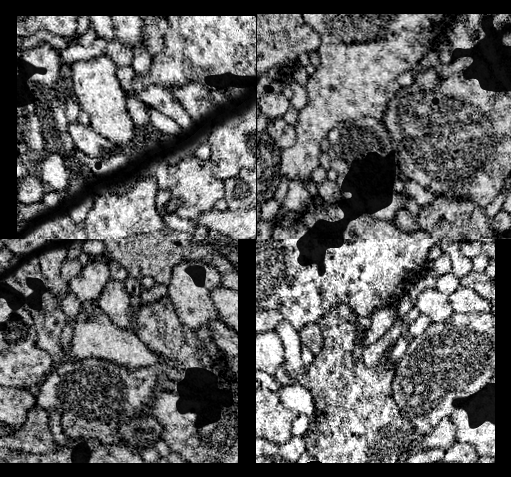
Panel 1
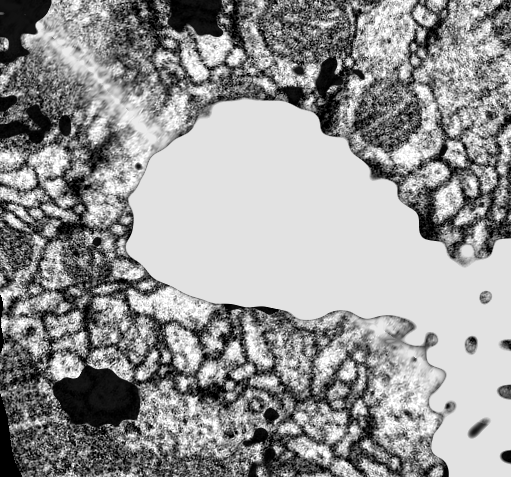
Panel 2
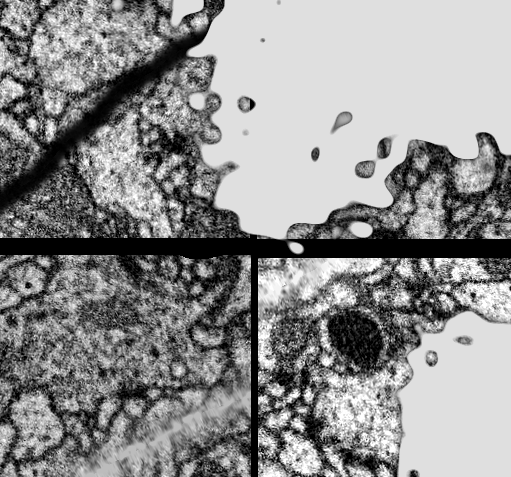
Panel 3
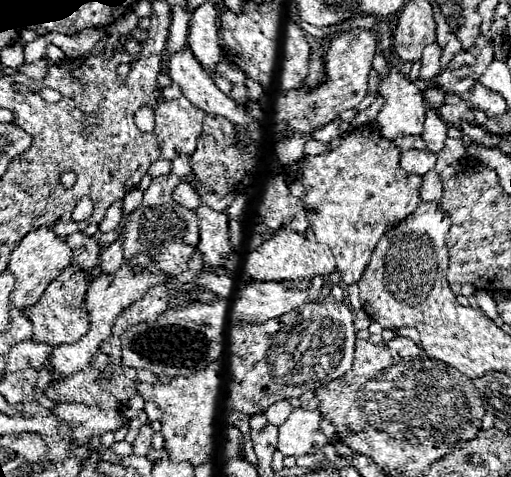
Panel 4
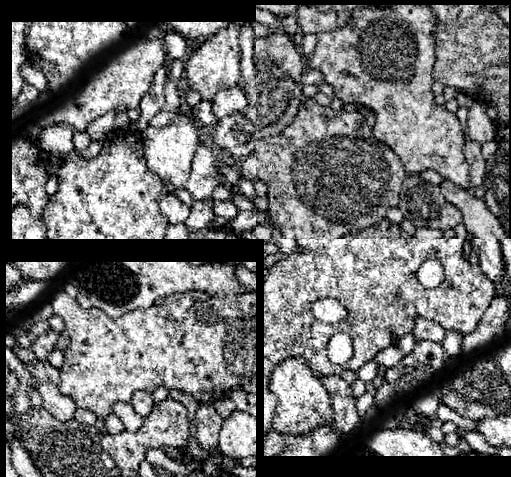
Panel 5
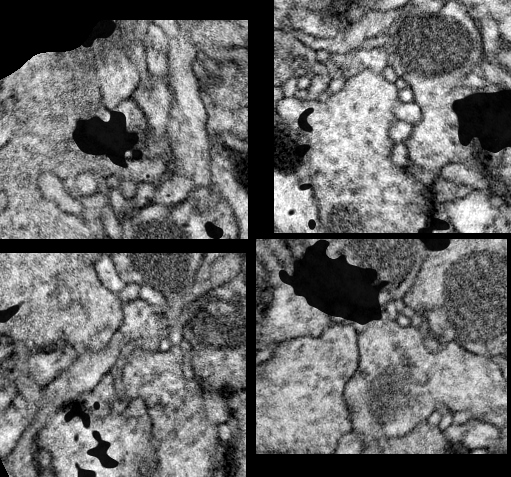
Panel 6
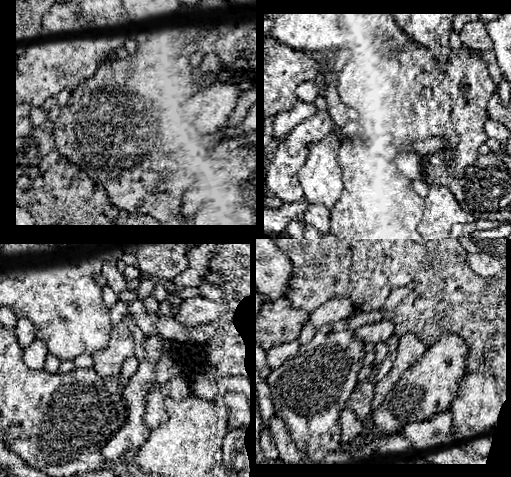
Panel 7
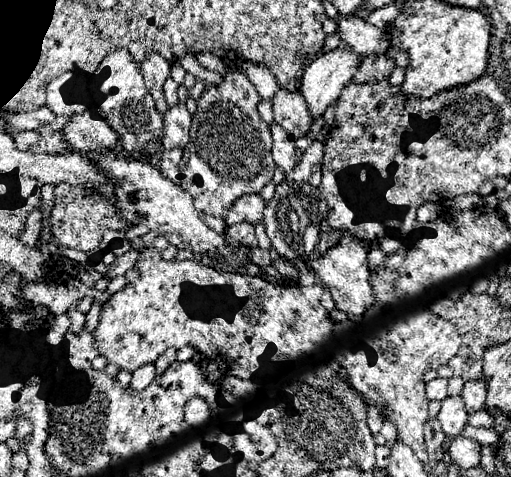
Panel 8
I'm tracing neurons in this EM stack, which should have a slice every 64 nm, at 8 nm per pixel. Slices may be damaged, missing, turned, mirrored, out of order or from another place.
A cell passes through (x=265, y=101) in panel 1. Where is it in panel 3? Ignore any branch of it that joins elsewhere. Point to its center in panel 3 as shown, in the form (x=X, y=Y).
(x=180, y=177)

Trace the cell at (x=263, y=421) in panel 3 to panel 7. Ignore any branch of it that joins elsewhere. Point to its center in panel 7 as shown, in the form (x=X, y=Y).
(x=115, y=280)

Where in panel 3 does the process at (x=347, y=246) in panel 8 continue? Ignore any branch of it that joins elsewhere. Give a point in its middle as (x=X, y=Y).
(x=499, y=303)

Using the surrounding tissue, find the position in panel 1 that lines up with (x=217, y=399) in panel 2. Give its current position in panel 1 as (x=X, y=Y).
(x=96, y=252)

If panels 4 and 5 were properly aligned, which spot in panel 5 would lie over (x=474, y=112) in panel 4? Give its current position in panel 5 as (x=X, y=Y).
(x=242, y=178)

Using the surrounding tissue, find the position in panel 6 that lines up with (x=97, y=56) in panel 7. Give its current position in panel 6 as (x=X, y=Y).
(x=437, y=344)

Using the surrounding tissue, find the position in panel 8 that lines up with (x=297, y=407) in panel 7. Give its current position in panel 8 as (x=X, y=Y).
(x=233, y=173)

